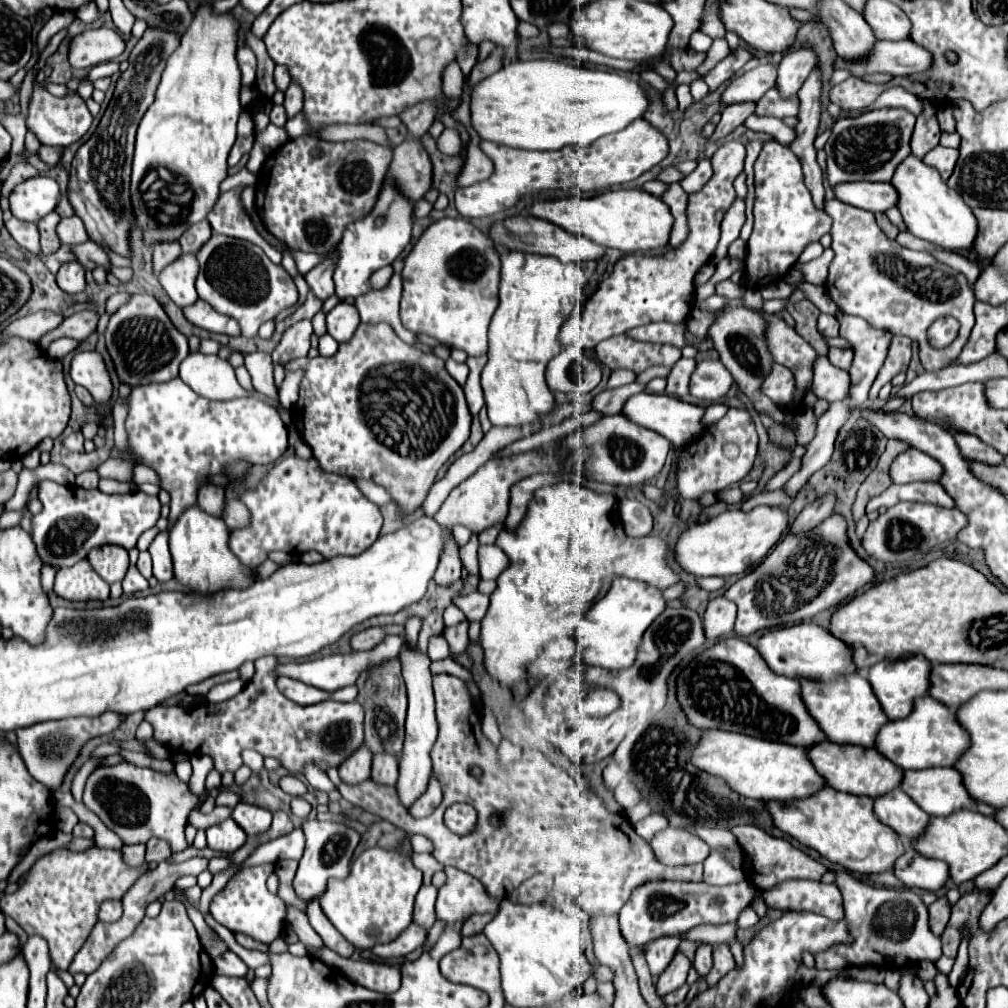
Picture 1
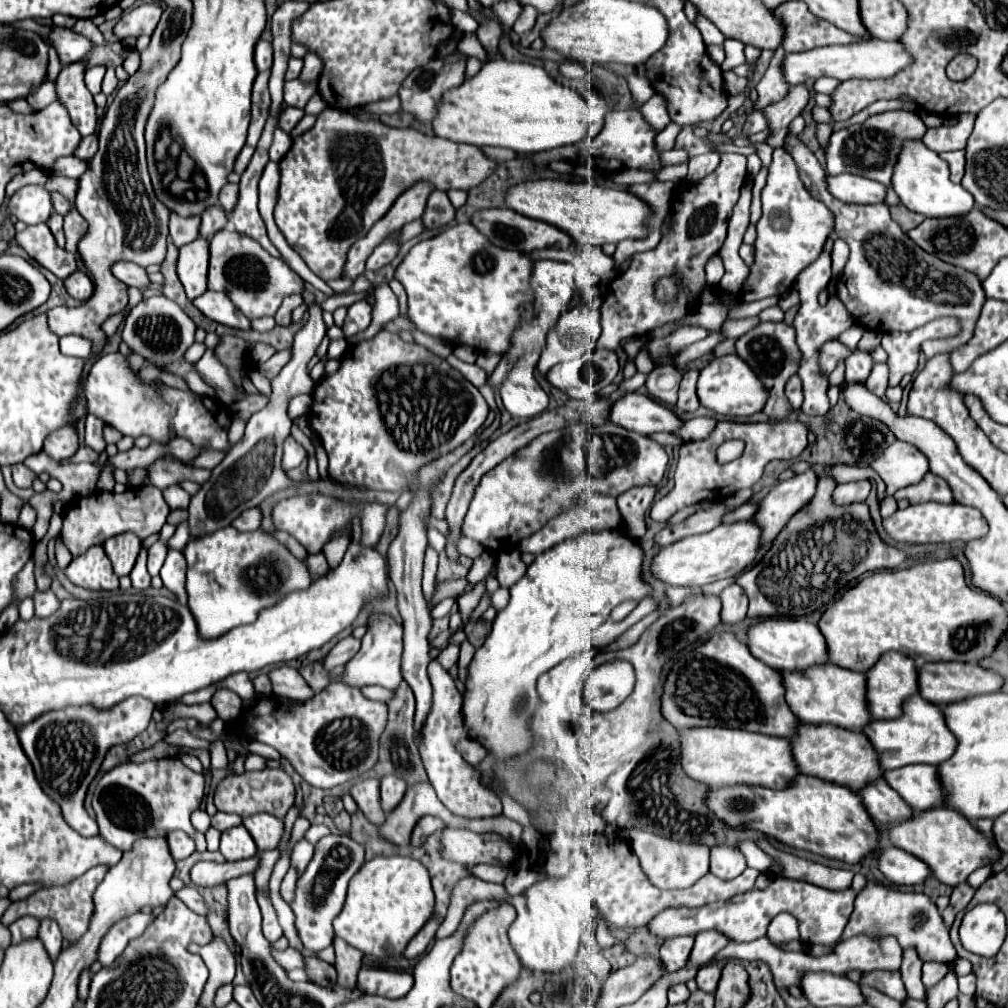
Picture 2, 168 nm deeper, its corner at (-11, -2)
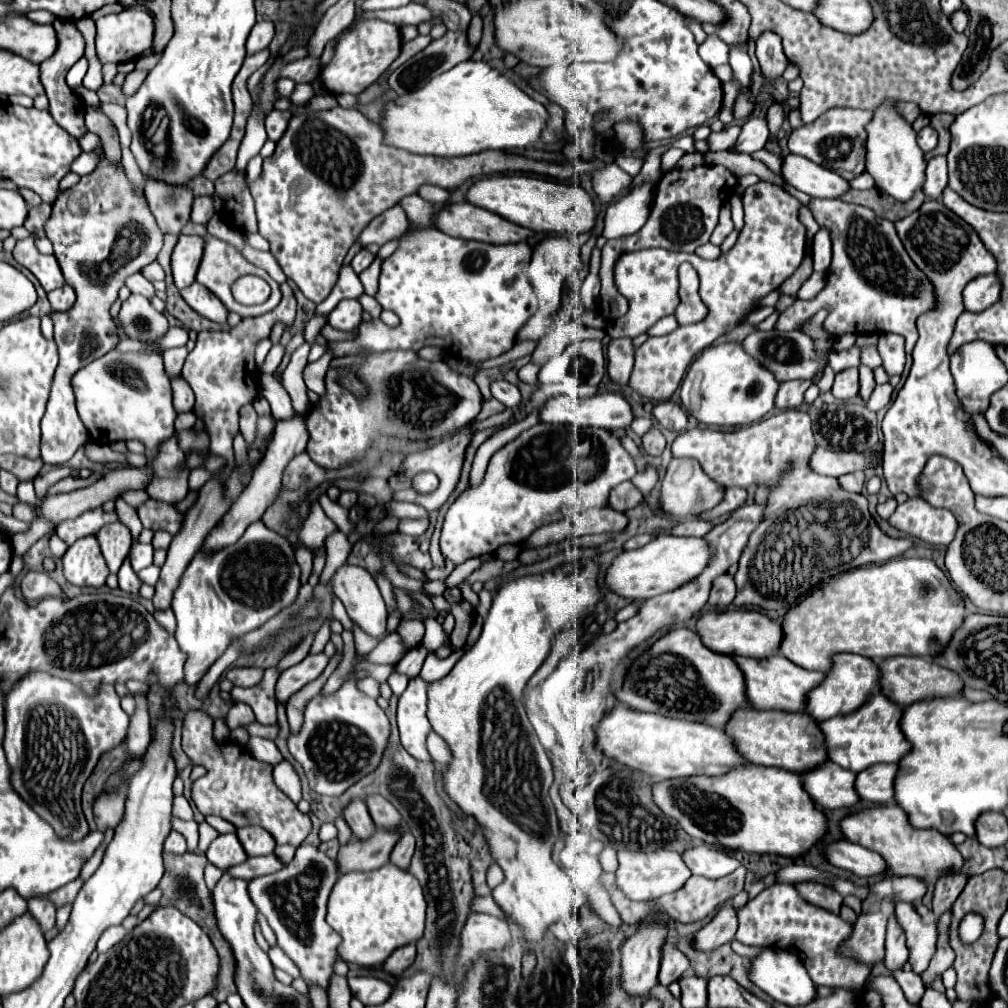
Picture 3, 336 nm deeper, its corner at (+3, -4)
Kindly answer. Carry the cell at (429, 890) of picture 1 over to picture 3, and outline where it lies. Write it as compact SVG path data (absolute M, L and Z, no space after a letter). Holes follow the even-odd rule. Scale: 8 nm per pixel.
M408 943L404 947L398 947L384 963L384 969L392 975L400 975L406 967L410 967L414 963L414 957L416 957L416 945L414 943Z

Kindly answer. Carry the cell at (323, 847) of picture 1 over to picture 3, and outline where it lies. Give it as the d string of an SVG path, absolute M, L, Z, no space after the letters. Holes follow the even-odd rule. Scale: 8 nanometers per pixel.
M300 845L292 863L278 873L256 877L248 883L250 899L256 909L268 919L268 925L278 937L280 949L298 965L306 983L328 987L328 979L334 973L332 963L338 957L336 947L340 945L340 935L332 931L326 923L326 905L332 885L340 877L336 859L328 857L316 845Z

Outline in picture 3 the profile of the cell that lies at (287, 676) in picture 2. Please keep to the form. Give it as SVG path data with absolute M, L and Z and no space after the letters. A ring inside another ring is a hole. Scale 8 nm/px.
M252 667L252 669L230 669L226 677L238 687L256 687L260 685L262 675L264 675L262 669Z

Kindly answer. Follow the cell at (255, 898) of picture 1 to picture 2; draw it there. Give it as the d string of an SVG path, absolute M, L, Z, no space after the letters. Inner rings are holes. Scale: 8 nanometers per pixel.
M258 891L258 903L260 903L260 909L262 909L262 917L264 917L264 935L268 937L268 941L280 939L282 937L282 927L278 923L276 911L274 911L270 899L266 897L266 893Z

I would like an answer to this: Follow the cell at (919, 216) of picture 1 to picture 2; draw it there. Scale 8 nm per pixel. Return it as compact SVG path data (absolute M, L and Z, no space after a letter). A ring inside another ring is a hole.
M922 139L906 141L906 145L902 145L902 153L892 173L892 187L910 211L926 217L954 217L974 209L974 197L970 197L962 185L950 181L946 161L942 161L934 151L926 149Z

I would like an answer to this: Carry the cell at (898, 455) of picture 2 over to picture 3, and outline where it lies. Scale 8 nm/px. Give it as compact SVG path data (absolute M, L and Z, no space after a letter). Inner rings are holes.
M818 447L812 455L812 467L820 475L840 477L854 471L876 469L880 465L880 459L882 459L882 451L856 453L856 451L828 451Z

